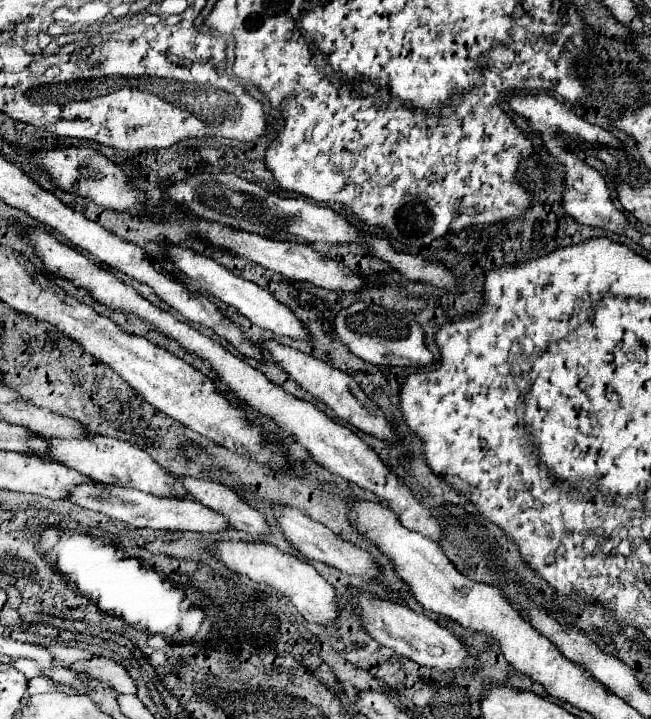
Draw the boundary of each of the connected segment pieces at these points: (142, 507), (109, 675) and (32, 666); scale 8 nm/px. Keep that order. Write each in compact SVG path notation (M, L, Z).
M80 484L80 488L72 488L70 502L94 512L108 514L114 520L126 522L134 528L154 528L154 530L194 530L194 532L214 532L224 530L228 520L214 510L194 502L194 500L180 500L180 498L160 498L148 496L148 492L136 492L134 488L118 488L116 484Z
M90 658L90 660L80 660L68 666L68 670L76 672L76 674L86 674L90 680L100 680L104 684L108 684L110 688L114 688L118 694L136 694L136 686L132 682L132 678L128 676L126 668L116 664L114 660L106 660L106 658Z
M12 658L12 660L8 662L8 666L12 666L12 668L16 668L16 670L20 670L20 672L24 672L26 680L32 680L34 676L44 676L44 674L38 670L36 662L34 662L34 660L30 660L30 658Z

